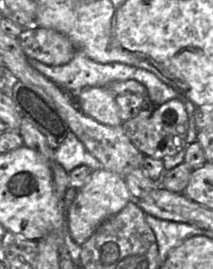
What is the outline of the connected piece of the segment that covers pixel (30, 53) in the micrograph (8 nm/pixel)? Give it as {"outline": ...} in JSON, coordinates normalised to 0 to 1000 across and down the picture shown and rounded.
{"outline":[[[174,93],[113,104],[80,145],[131,219],[174,223],[225,245],[305,242],[362,193],[310,130]]]}

